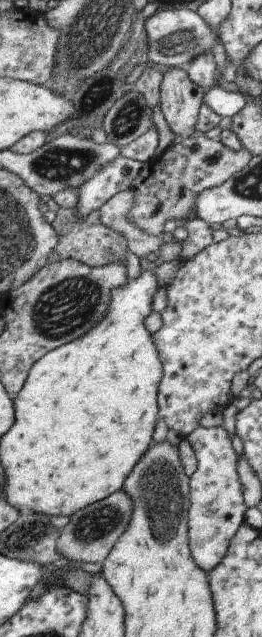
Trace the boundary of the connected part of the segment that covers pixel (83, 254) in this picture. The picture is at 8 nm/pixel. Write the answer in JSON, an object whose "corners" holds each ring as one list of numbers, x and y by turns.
{"corners":[[60,208,57,210,55,220,52,225,60,235,59,244,54,250,50,263,63,259,74,258,81,262,87,263,89,266,99,267,113,264,113,262,125,261,129,254,129,243,123,234,115,232,113,228,101,224,99,218,100,210,95,210,85,218,79,218,79,210,75,208]]}

